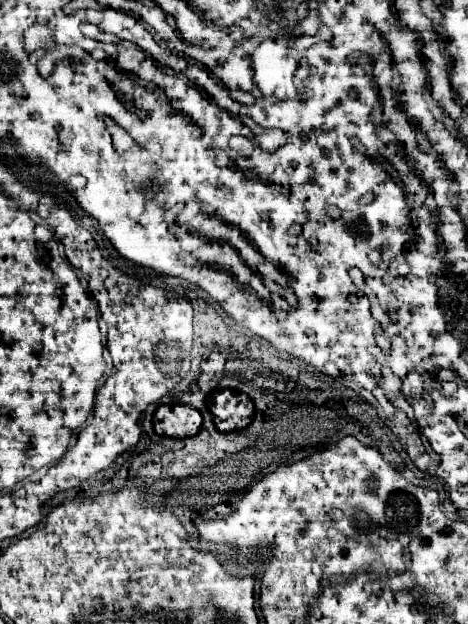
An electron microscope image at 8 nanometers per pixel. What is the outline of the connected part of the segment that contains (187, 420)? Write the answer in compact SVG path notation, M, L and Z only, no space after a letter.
M184 404L160 406L154 414L154 432L158 436L190 438L198 434L200 426L202 426L202 416L192 406L184 406Z

